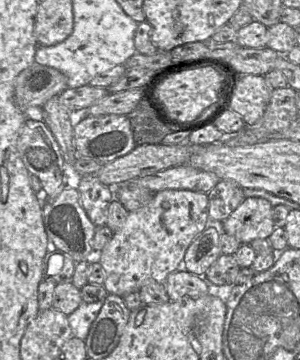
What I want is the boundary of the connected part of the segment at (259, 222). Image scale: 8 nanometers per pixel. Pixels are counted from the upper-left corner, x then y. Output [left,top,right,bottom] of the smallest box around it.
[223,197,275,244]

